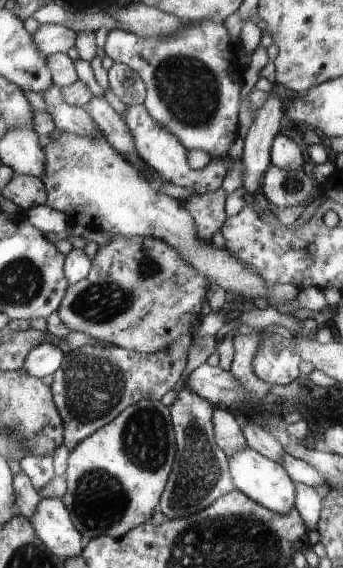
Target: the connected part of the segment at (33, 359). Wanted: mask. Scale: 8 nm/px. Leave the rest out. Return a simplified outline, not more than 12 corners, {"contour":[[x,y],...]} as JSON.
{"contour":[[50,342],[28,352],[24,370],[32,377],[54,374],[64,352]]}

